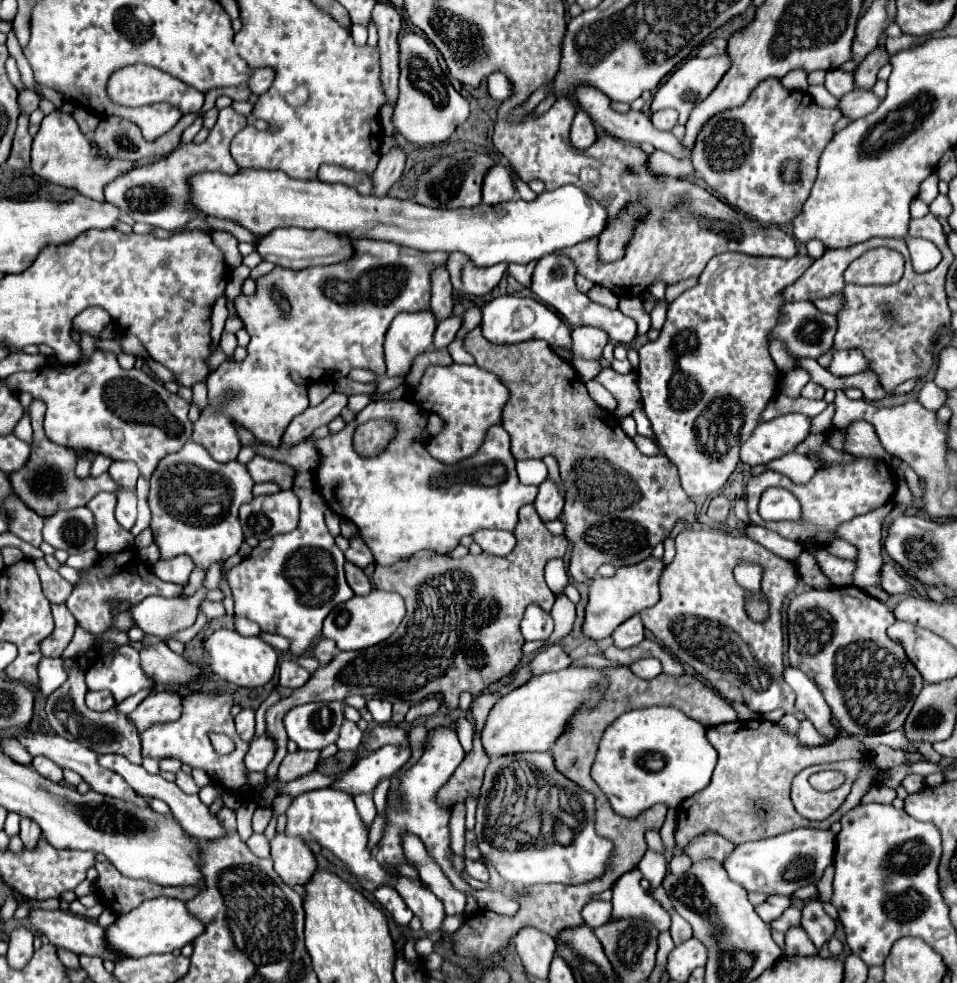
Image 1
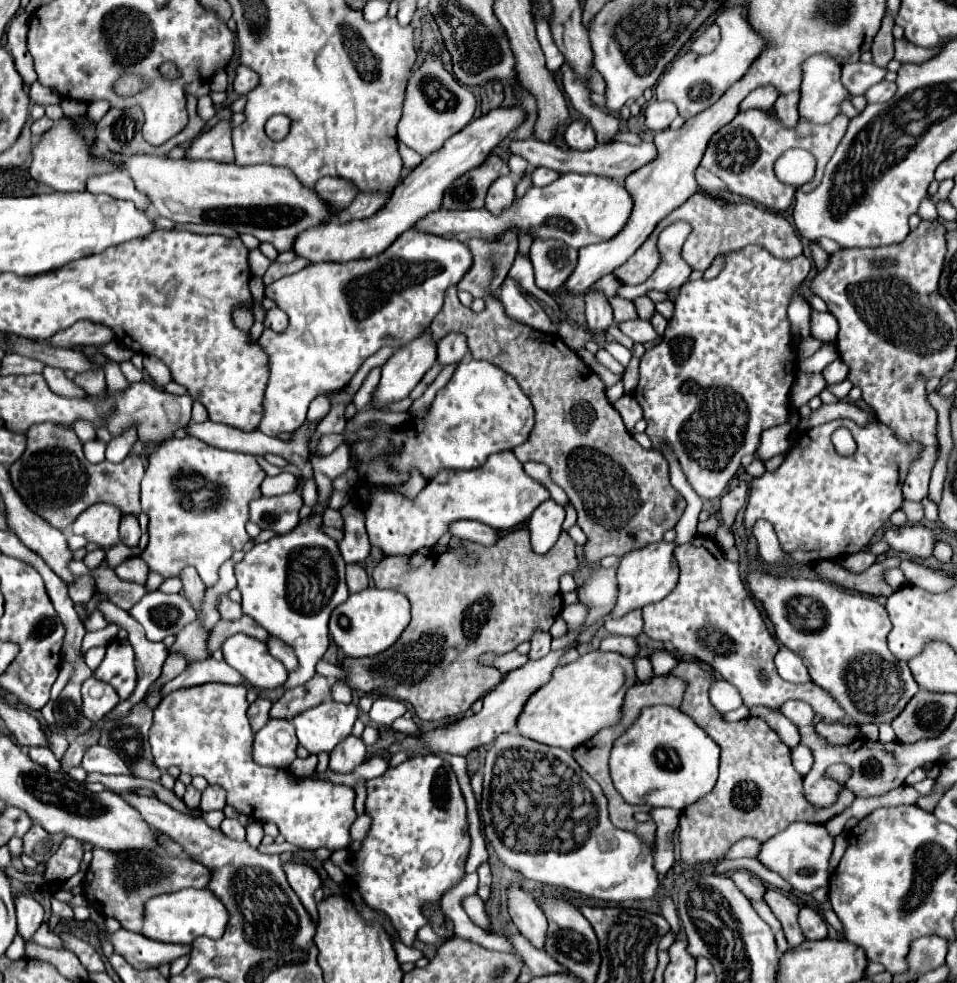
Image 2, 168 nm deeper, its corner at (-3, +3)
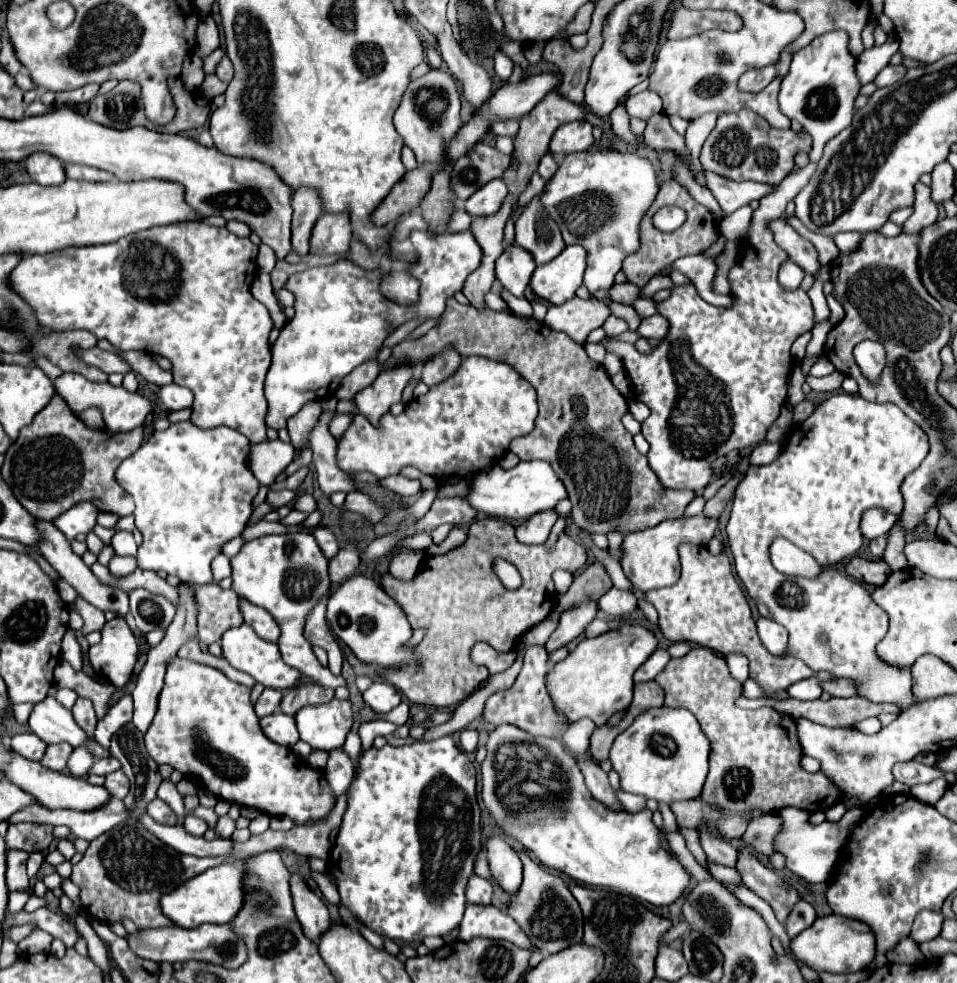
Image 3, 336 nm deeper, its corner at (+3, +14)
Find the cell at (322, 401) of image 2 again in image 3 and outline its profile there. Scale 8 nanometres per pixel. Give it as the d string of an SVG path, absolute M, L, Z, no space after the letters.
M311 400L309 404L305 404L289 422L287 422L287 432L291 438L291 444L295 446L295 456L299 458L301 452L309 446L309 436L311 430L315 428L319 416L321 416L323 408L317 400Z

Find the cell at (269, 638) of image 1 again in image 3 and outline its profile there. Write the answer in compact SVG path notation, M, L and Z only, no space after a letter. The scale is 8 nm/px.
M193 584L197 602L197 636L201 644L219 642L225 630L241 626L239 598L233 590L223 590L217 584Z

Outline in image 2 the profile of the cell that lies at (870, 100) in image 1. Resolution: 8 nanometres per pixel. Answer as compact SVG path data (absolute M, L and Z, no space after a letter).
M881 81L881 83L873 85L871 89L867 89L865 99L867 99L867 103L885 103L885 101L889 101L895 95L895 89L897 89L895 83Z

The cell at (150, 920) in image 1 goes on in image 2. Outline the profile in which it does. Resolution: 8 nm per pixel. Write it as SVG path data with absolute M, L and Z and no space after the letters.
M181 889L177 893L157 895L145 903L141 935L161 943L191 945L191 941L199 935L219 939L225 931L227 919L229 919L227 909L209 889Z

